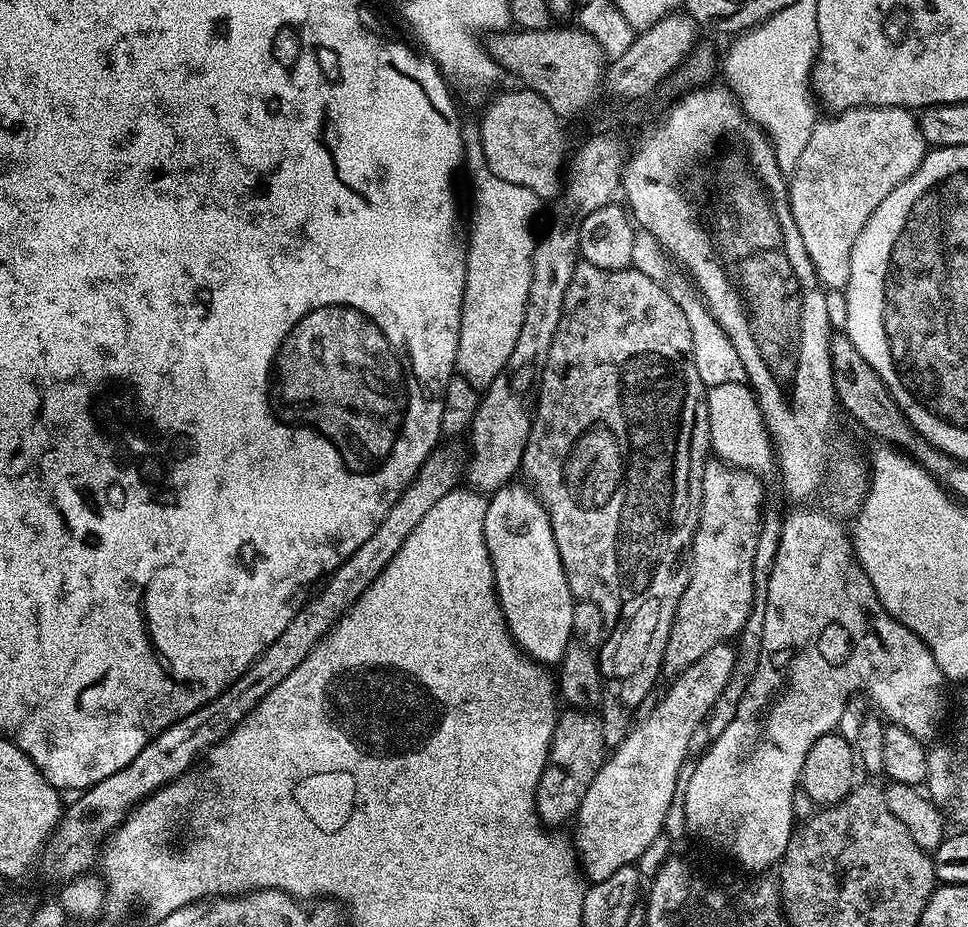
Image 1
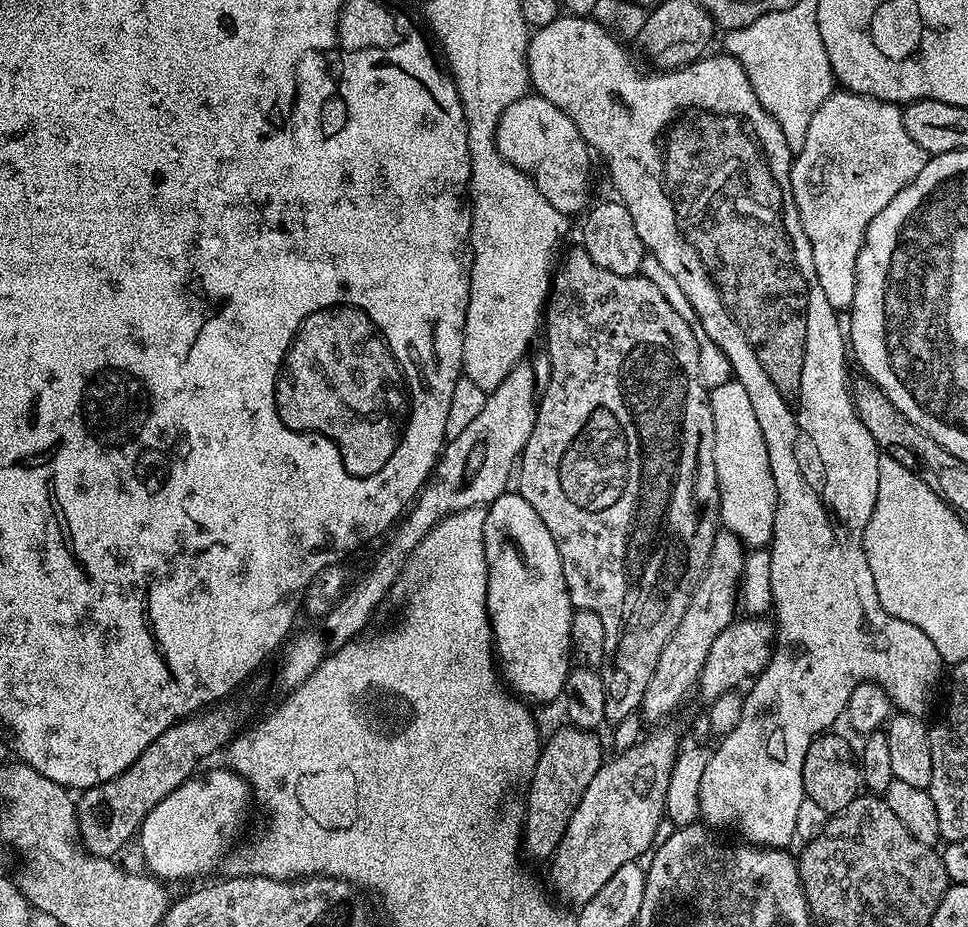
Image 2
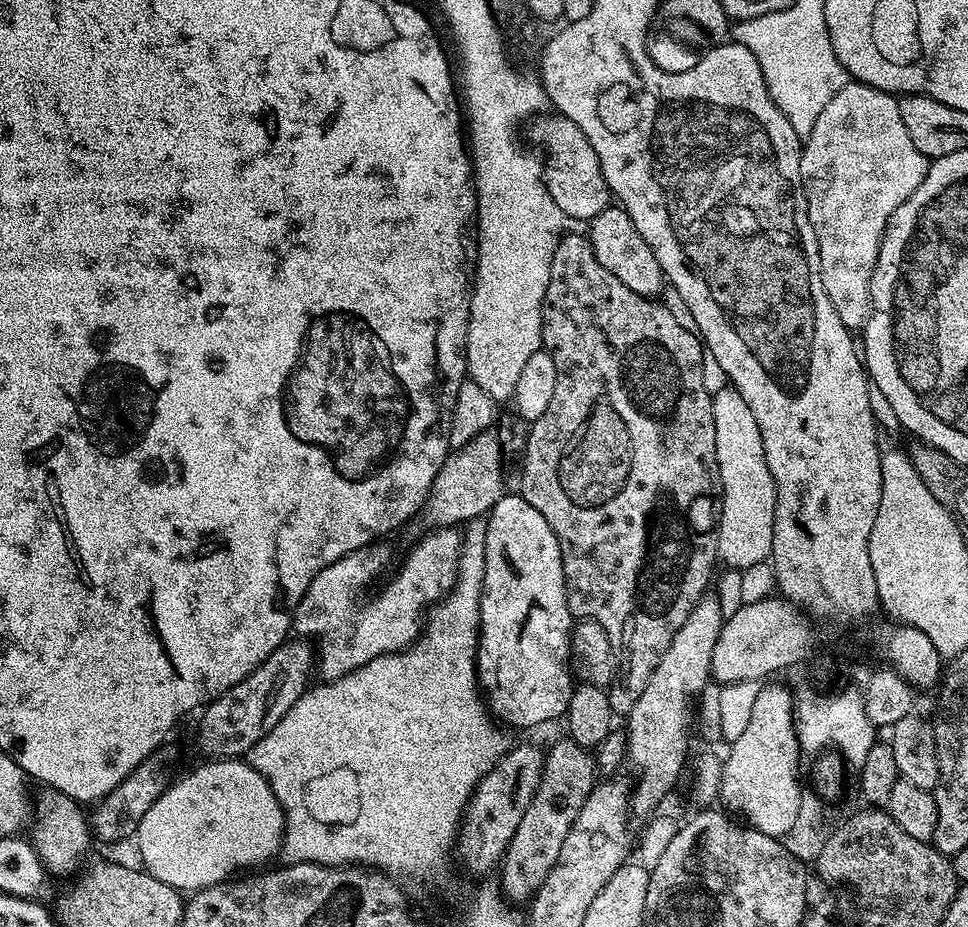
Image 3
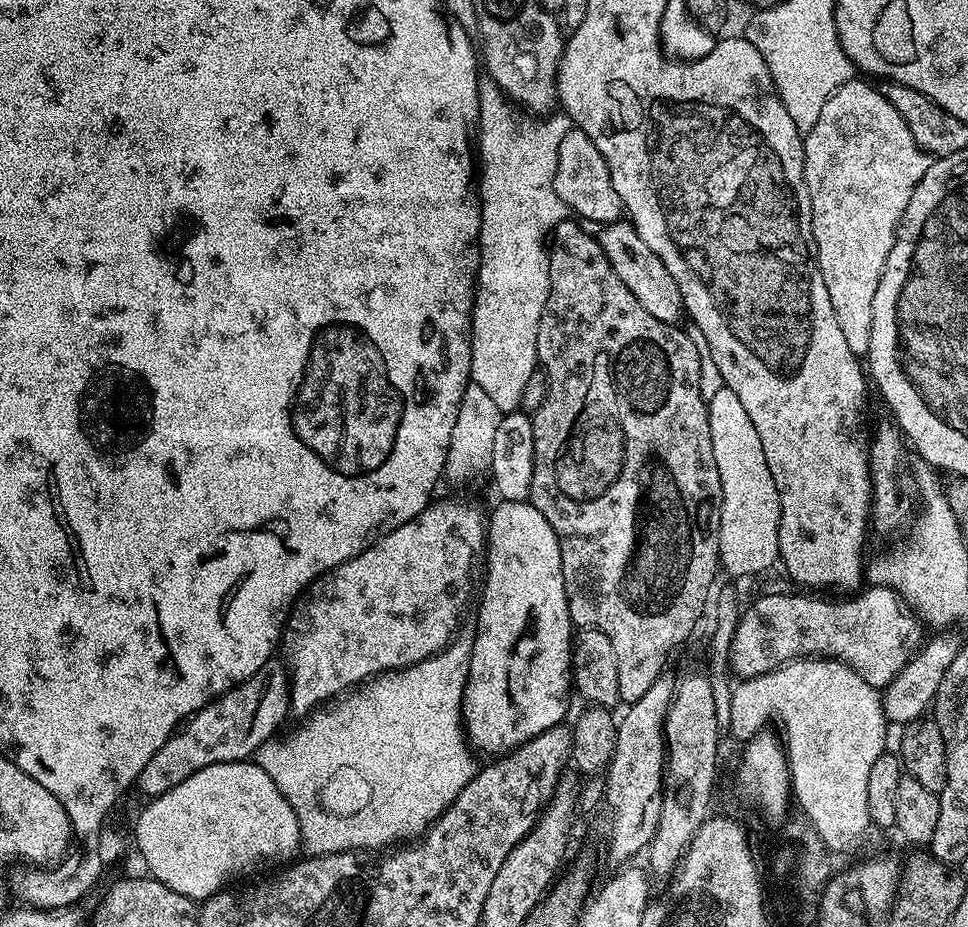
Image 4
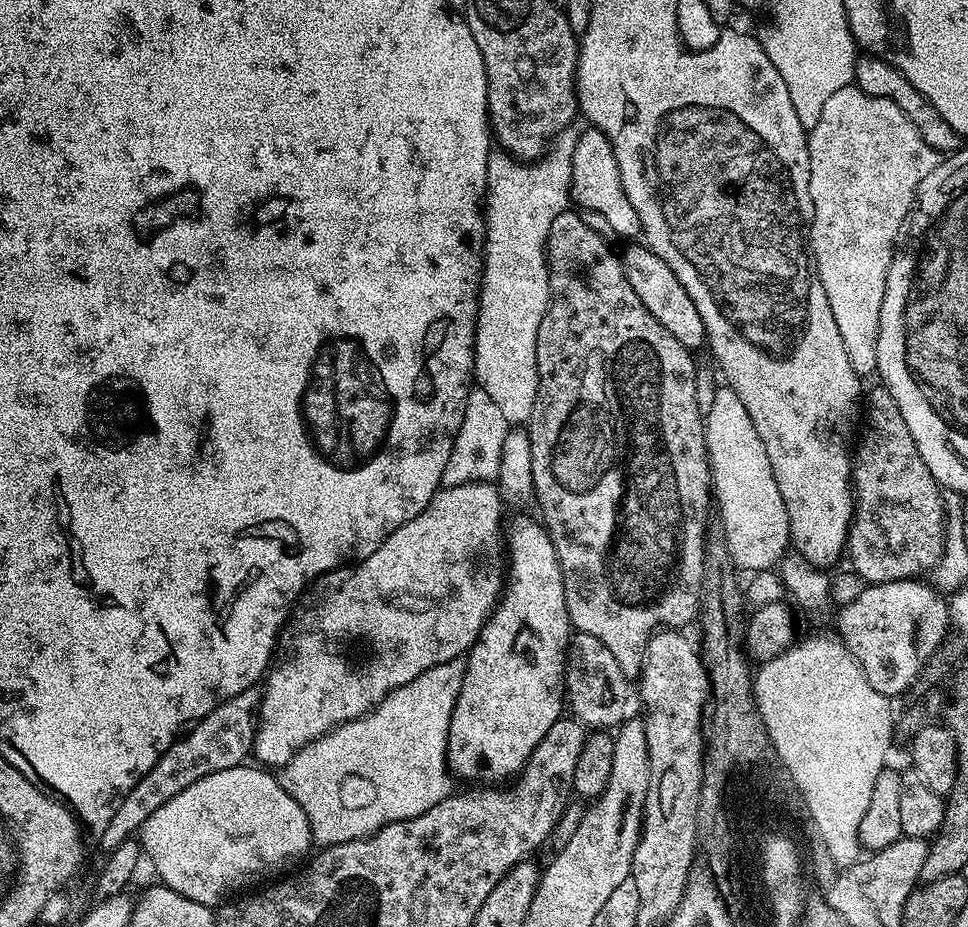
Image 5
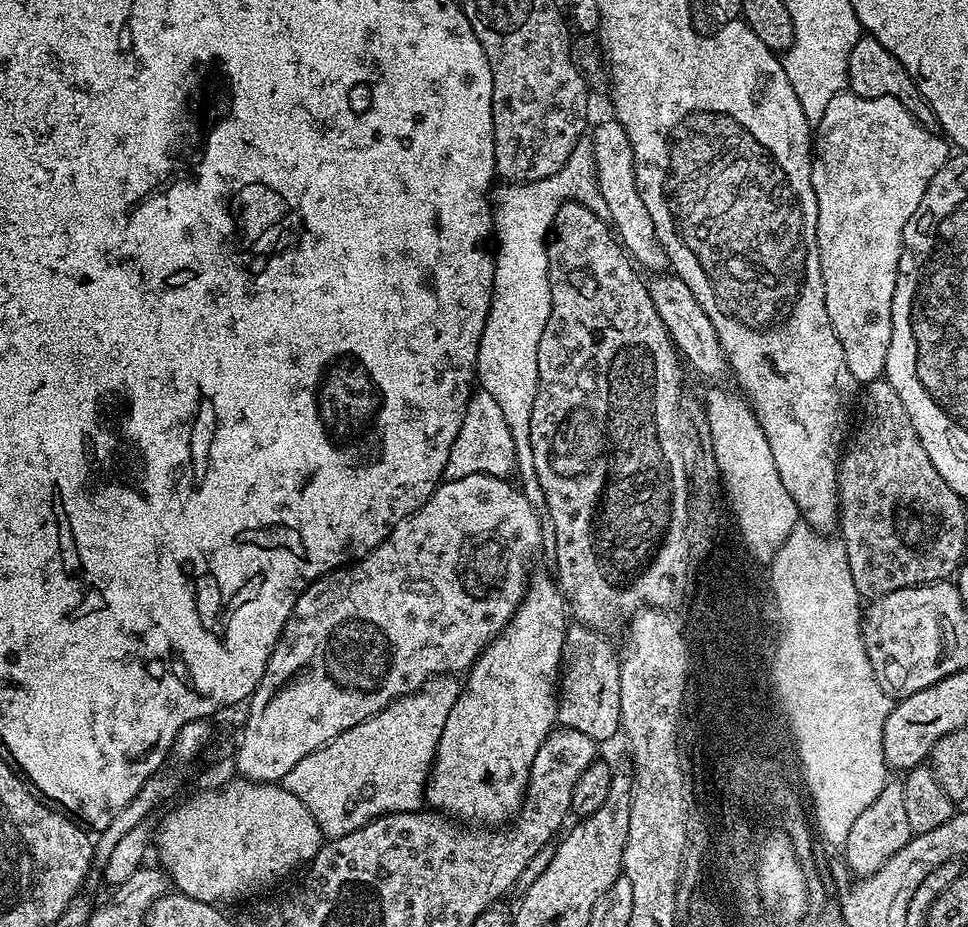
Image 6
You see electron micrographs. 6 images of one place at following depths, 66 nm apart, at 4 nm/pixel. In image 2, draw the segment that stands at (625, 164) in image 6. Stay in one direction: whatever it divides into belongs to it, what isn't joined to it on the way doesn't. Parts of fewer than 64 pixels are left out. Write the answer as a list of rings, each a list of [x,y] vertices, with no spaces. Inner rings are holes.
[[[529,94],[506,106],[496,127],[496,145],[498,154],[525,172],[542,198],[546,198],[546,202],[550,202],[550,206],[565,218],[572,218],[575,212],[583,213],[589,207],[588,175],[592,172],[594,156],[578,126],[574,126],[574,122],[565,112],[558,110],[554,102],[538,94]]]

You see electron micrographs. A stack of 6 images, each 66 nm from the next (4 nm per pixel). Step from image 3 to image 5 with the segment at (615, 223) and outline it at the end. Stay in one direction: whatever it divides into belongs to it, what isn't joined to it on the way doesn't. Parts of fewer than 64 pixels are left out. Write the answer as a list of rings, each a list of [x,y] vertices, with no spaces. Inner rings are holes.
[[[643,243],[629,244],[632,245],[622,252],[624,273],[630,286],[634,286],[634,294],[638,294],[638,298],[642,298],[642,306],[646,306],[646,310],[650,310],[650,314],[654,314],[657,322],[666,330],[670,330],[670,334],[674,334],[674,338],[678,338],[678,342],[682,342],[682,346],[686,346],[690,350],[697,350],[696,348],[700,347],[703,349],[706,337],[702,318],[698,318],[698,310],[695,308],[694,302],[690,302],[690,294],[686,294],[682,282],[678,282],[678,278],[674,278],[674,270],[670,270],[670,266],[666,266],[666,262],[662,262],[662,258],[658,258],[658,254],[654,254],[651,248]]]

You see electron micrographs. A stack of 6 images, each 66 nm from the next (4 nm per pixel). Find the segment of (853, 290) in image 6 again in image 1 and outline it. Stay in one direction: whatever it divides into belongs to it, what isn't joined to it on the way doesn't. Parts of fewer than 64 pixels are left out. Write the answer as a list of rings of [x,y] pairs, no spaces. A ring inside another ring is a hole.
[[[848,108],[827,118],[817,123],[806,150],[802,150],[802,158],[798,158],[798,166],[790,174],[788,201],[816,277],[825,289],[842,290],[850,278],[850,250],[854,250],[862,226],[878,210],[878,202],[918,170],[926,155],[926,145],[917,117],[906,108]]]

